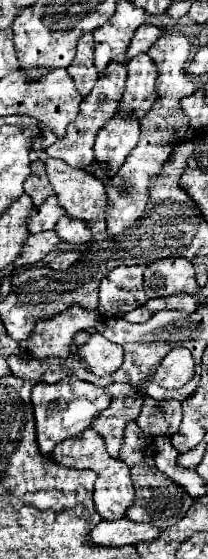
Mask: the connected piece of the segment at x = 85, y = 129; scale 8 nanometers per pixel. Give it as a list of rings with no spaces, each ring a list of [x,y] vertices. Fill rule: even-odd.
[[[108,63],[108,71],[104,75],[100,75],[100,79],[96,81],[94,91],[82,99],[80,103],[80,111],[78,117],[68,125],[68,131],[64,135],[64,139],[56,141],[54,145],[50,145],[46,149],[48,157],[56,157],[66,161],[72,167],[88,167],[94,161],[94,139],[100,127],[104,127],[104,123],[116,113],[118,103],[122,99],[124,93],[124,81],[126,81],[126,65],[124,63]]]

